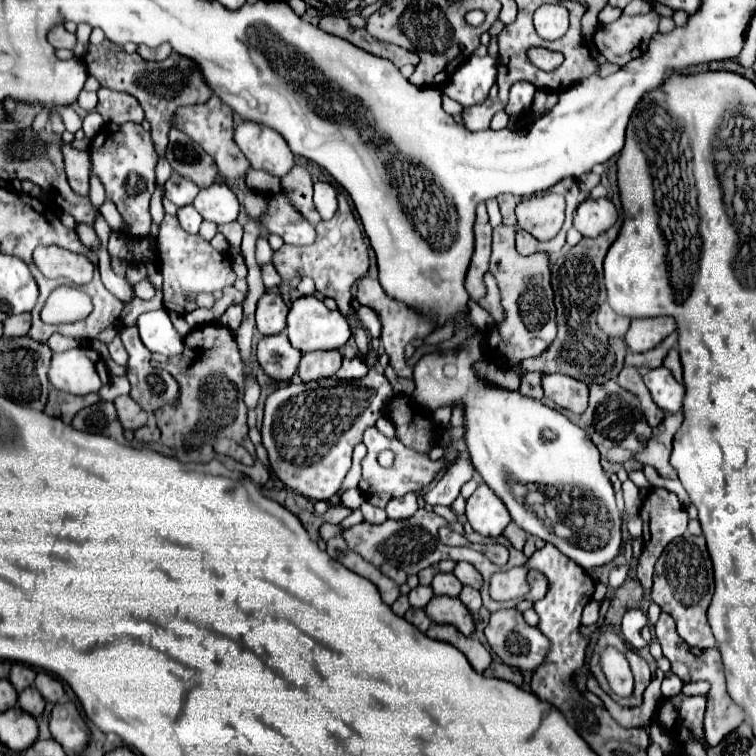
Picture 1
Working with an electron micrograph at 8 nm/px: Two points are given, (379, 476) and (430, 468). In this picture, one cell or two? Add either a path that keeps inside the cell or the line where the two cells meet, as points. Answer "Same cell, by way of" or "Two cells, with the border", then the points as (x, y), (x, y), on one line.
Same cell, by way of (419, 460)

